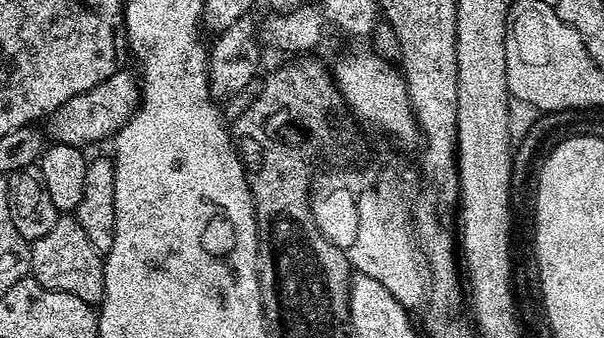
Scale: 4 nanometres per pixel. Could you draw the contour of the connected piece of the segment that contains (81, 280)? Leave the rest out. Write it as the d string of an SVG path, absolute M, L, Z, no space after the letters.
M57 216L54 227L42 235L42 239L31 242L31 276L47 289L75 295L82 303L96 307L104 300L104 257L96 250L94 243L86 239L86 231L77 223L75 216Z

